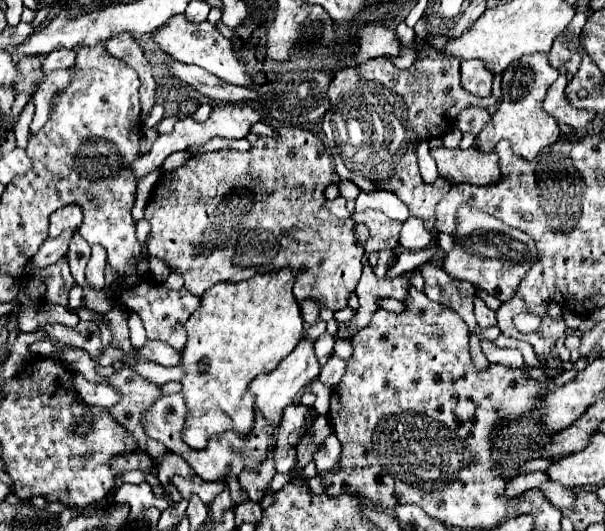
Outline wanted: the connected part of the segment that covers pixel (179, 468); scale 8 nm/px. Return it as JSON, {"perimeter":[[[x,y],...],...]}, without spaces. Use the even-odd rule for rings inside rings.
{"perimeter":[[[167,452],[167,456],[163,458],[163,466],[159,466],[157,478],[159,478],[161,484],[167,484],[169,478],[175,476],[175,474],[179,474],[179,476],[193,476],[195,472],[193,472],[193,468],[189,468],[189,464],[185,460],[181,460],[181,456]]]}

